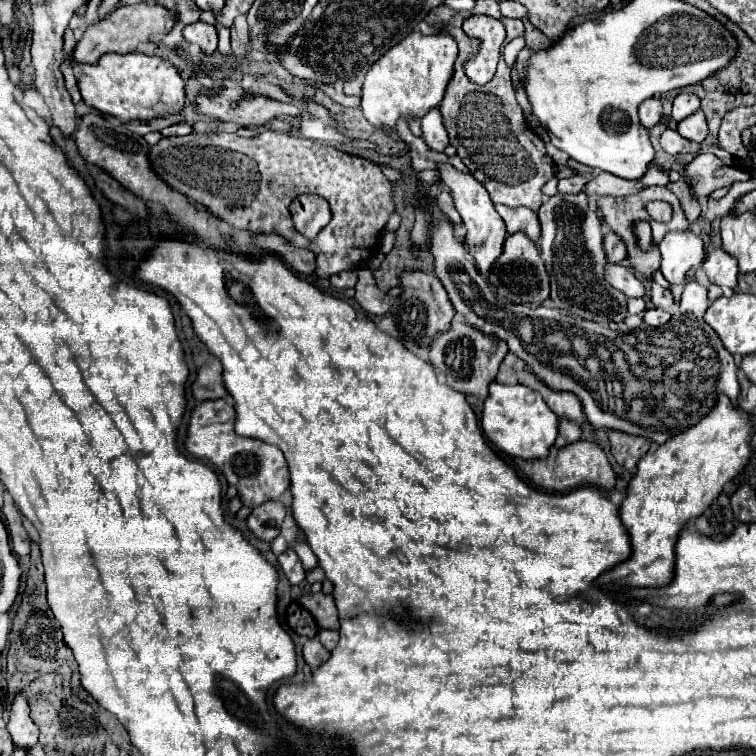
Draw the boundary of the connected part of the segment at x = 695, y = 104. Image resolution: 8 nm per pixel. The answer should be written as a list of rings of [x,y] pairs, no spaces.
[[[680,93],[672,103],[672,119],[682,121],[700,109],[700,99],[692,93]]]

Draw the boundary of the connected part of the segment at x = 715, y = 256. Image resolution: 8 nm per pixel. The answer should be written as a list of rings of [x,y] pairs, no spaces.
[[[712,249],[706,253],[706,259],[702,263],[702,269],[710,283],[734,289],[738,283],[738,265],[736,259],[732,259],[722,249]]]

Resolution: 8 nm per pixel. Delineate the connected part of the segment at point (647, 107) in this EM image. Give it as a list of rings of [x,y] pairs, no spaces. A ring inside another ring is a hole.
[[[646,99],[642,105],[640,105],[640,121],[646,129],[652,129],[654,125],[660,123],[660,119],[663,117],[663,105],[660,99]]]

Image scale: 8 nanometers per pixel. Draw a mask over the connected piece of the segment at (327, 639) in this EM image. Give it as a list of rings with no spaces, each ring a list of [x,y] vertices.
[[[320,629],[320,631],[318,631],[318,639],[320,639],[320,643],[322,643],[328,651],[332,651],[332,649],[336,647],[336,643],[338,643],[338,631]]]

